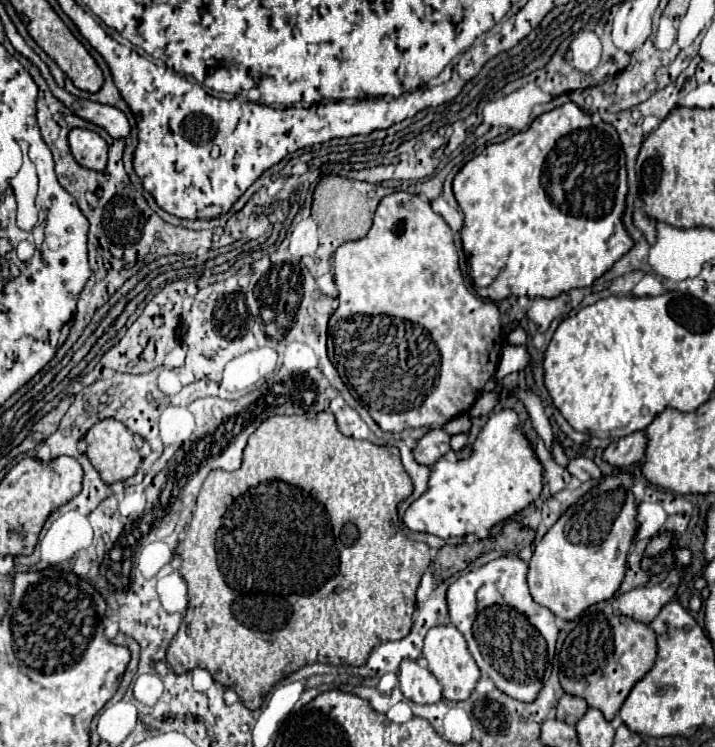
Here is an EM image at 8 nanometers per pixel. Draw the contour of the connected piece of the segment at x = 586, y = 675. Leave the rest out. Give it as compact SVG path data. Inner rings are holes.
M606 602L590 606L578 626L568 634L560 650L560 684L566 694L580 696L590 708L596 708L610 722L632 686L644 678L656 660L656 636L654 630L634 618L616 616L606 608Z

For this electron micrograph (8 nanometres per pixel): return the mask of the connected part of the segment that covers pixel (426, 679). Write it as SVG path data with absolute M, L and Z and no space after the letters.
M404 660L400 664L398 678L400 690L408 700L416 704L432 704L442 700L442 686L438 684L436 676L428 668L422 668L418 662Z

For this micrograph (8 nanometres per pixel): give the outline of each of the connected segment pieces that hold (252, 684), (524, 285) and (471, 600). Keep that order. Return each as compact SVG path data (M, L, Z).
M312 412L302 416L272 416L264 420L260 428L248 438L242 456L242 466L236 472L212 470L208 474L198 494L198 506L192 516L190 530L186 530L184 540L176 548L176 554L180 558L180 574L188 584L190 602L182 626L172 639L166 654L166 660L174 674L184 674L188 670L194 670L196 666L206 668L216 682L220 682L226 688L232 688L248 710L258 710L262 702L250 702L250 700L264 700L276 682L296 672L304 664L322 662L332 666L342 666L342 664L362 666L368 660L368 654L374 646L378 646L380 642L404 638L412 628L412 612L416 608L416 588L420 584L422 574L432 564L428 544L412 542L400 532L398 502L402 502L410 494L412 494L412 480L400 462L400 450L396 446L376 446L372 442L354 440L340 434L334 414Z
M568 102L564 106L558 106L542 116L538 116L532 126L526 132L514 134L512 138L490 144L482 154L474 156L454 178L454 196L464 212L464 226L460 230L462 236L462 250L472 270L472 280L476 294L488 300L502 300L508 296L528 296L528 298L556 298L562 292L568 292L572 288L590 286L596 278L600 278L606 270L614 266L614 262L624 256L632 248L632 240L626 234L622 226L622 212L624 212L624 198L628 192L626 182L626 164L624 164L624 152L620 146L618 132L610 124L598 124L594 126L590 116L582 112L574 102Z
M506 554L496 558L464 574L448 588L448 610L452 624L466 638L478 668L496 688L514 700L534 702L544 682L550 678L559 629L554 624L554 614L532 600L526 574L528 564L518 556Z

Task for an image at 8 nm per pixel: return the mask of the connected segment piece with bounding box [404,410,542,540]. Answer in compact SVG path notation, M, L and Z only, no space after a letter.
M502 410L498 414L492 414L490 420L486 422L484 430L474 442L474 452L468 460L458 460L458 462L448 462L446 458L440 458L432 466L428 490L414 500L408 510L404 512L404 524L412 532L424 532L424 534L434 534L438 538L456 538L456 536L468 536L474 534L476 538L484 540L490 538L490 530L502 522L514 516L516 512L524 510L528 504L532 504L542 490L542 466L534 456L534 450L530 442L524 438L520 432L520 420L514 410Z

